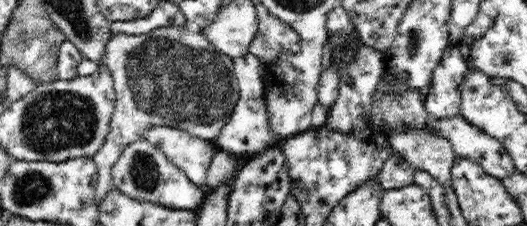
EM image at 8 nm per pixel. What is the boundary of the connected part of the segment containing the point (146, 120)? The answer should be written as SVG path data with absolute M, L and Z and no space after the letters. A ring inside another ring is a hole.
M160 27L150 33L141 35L114 35L105 48L104 65L110 70L116 101L114 113L110 120L108 135L101 149L93 156L94 164L98 166L98 177L95 187L94 200L96 205L112 191L112 169L118 162L124 147L144 139L144 134L151 127L165 125L182 129L200 139L213 142L220 133L223 125L233 116L234 108L240 101L240 88L236 82L234 59L218 52L201 32L194 33L186 27Z

